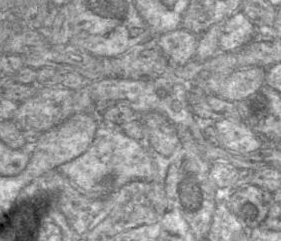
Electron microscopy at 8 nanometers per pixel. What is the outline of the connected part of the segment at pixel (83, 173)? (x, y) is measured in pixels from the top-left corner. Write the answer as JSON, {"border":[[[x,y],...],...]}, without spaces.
{"border":[[[101,120],[98,123],[94,140],[79,157],[66,162],[54,170],[65,175],[83,194],[93,190],[96,183],[112,180],[112,192],[123,185],[136,181],[160,181],[164,183],[169,159],[155,152],[149,142],[135,140],[125,134],[120,125]]]}

